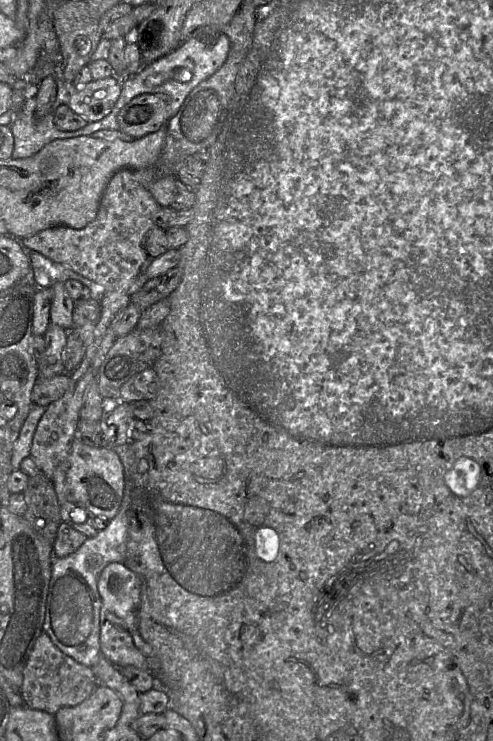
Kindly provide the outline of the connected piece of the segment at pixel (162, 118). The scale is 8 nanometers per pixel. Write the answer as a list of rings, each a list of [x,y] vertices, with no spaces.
[[[166,94],[138,95],[126,103],[117,115],[119,130],[140,138],[156,132],[169,120],[169,98]]]

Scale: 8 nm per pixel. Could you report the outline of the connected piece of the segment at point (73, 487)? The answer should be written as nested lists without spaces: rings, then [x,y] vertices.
[[[75,437],[68,457],[57,466],[51,479],[60,503],[72,502],[87,509],[91,516],[111,520],[121,507],[125,490],[124,468],[110,448],[90,447]]]

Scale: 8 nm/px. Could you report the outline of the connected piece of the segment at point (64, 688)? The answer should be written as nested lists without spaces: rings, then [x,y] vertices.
[[[43,633],[37,638],[24,668],[23,684],[19,693],[27,707],[54,715],[63,707],[79,705],[89,698],[98,686],[92,667],[80,664],[65,655],[53,644],[50,637]]]

